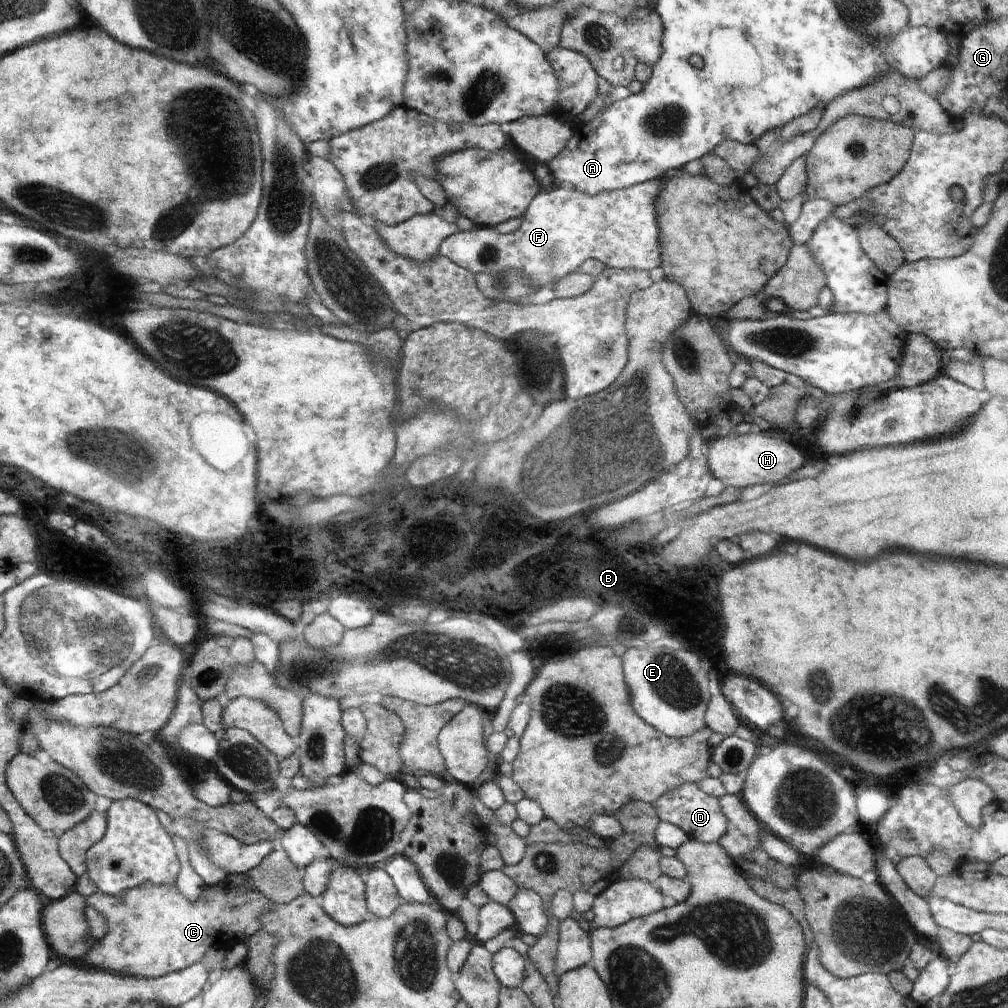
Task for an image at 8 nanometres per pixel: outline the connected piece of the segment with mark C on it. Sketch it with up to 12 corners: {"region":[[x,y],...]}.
{"region":[[145,882],[86,898],[76,964],[157,979],[263,928],[258,889]]}

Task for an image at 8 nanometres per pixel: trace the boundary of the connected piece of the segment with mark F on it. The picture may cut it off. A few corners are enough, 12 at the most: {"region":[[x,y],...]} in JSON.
{"region":[[662,179],[556,185],[516,232],[457,228],[439,254],[534,292],[588,258],[661,266]]}

